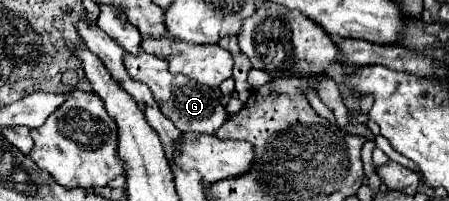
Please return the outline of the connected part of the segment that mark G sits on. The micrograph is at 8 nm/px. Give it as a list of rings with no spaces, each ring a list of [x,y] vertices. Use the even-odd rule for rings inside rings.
[[[141,51],[139,55],[125,53],[123,63],[127,65],[127,73],[129,73],[131,79],[135,79],[139,83],[145,83],[151,89],[159,109],[163,111],[165,117],[169,117],[175,123],[175,127],[179,131],[183,131],[183,133],[199,131],[199,133],[215,135],[217,129],[227,119],[227,111],[221,107],[221,103],[219,103],[219,99],[217,99],[217,95],[215,95],[215,91],[211,87],[201,85],[201,83],[197,83],[195,79],[191,79],[187,75],[169,73],[167,61]]]

